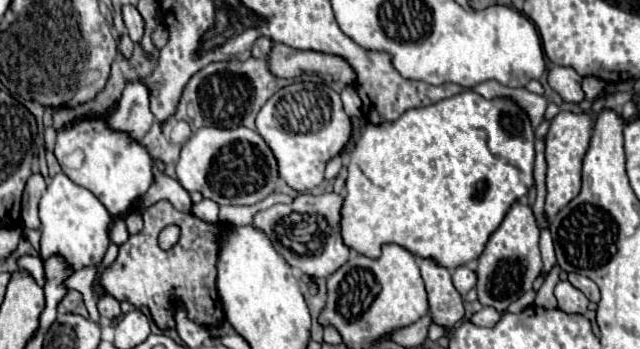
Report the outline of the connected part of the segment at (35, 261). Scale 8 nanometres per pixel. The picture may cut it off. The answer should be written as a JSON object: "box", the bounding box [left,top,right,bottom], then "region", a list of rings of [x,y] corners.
{"box":[17,255,45,287],"region":[[[23,255],[17,259],[17,265],[31,271],[33,277],[41,283],[41,287],[45,285],[45,279],[43,279],[43,261],[37,257],[37,255]]]}

